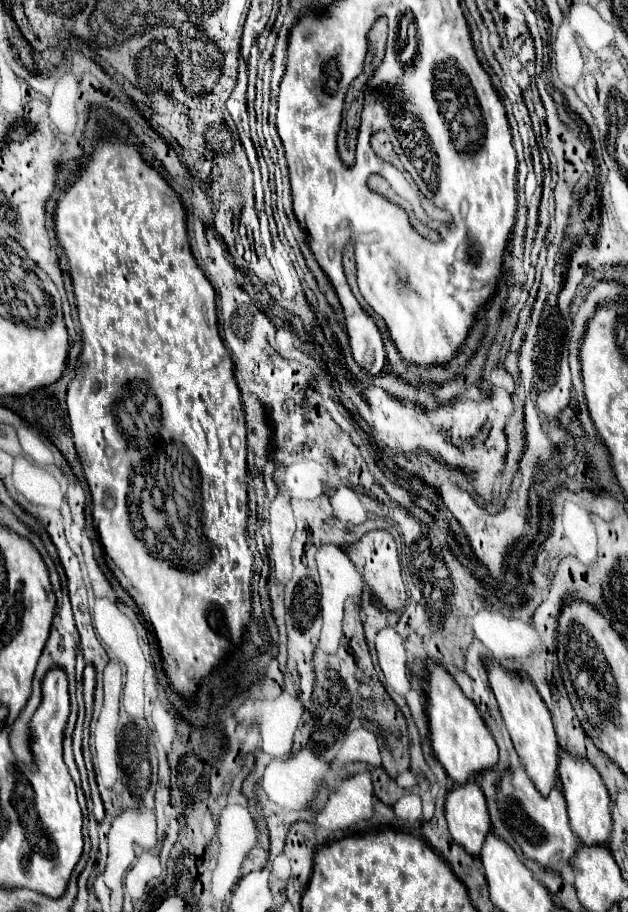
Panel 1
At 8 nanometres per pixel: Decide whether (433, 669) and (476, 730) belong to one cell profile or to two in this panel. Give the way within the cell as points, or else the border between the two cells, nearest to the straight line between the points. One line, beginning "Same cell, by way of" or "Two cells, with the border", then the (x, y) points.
Same cell, by way of (472, 730)

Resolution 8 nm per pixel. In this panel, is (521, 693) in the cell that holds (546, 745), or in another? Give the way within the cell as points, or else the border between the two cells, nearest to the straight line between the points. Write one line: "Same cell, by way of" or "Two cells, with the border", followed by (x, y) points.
Same cell, by way of (528, 719)

